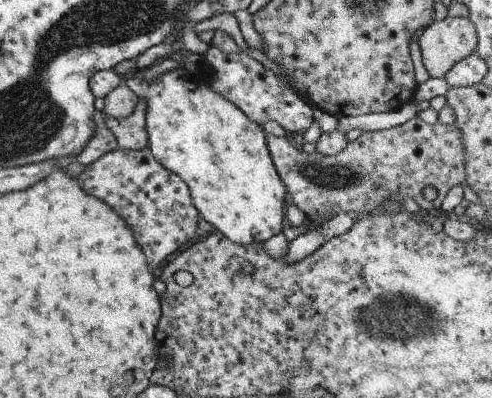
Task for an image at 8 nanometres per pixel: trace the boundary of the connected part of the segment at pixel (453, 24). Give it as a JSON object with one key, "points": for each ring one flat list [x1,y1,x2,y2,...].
{"points":[[446,17,432,21,418,33,421,62,430,78,443,77,454,64,476,48,476,30,470,19]]}

